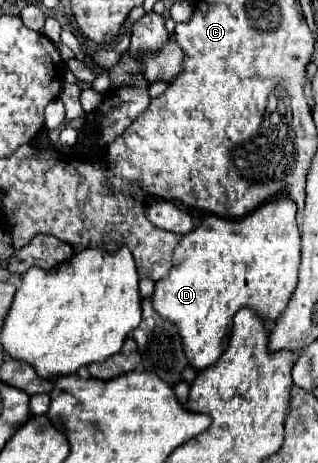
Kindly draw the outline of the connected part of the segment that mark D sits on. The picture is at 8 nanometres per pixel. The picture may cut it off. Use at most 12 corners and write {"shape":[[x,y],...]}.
{"shape":[[296,202],[204,216],[156,282],[202,370],[242,306],[266,322],[296,288]]}

